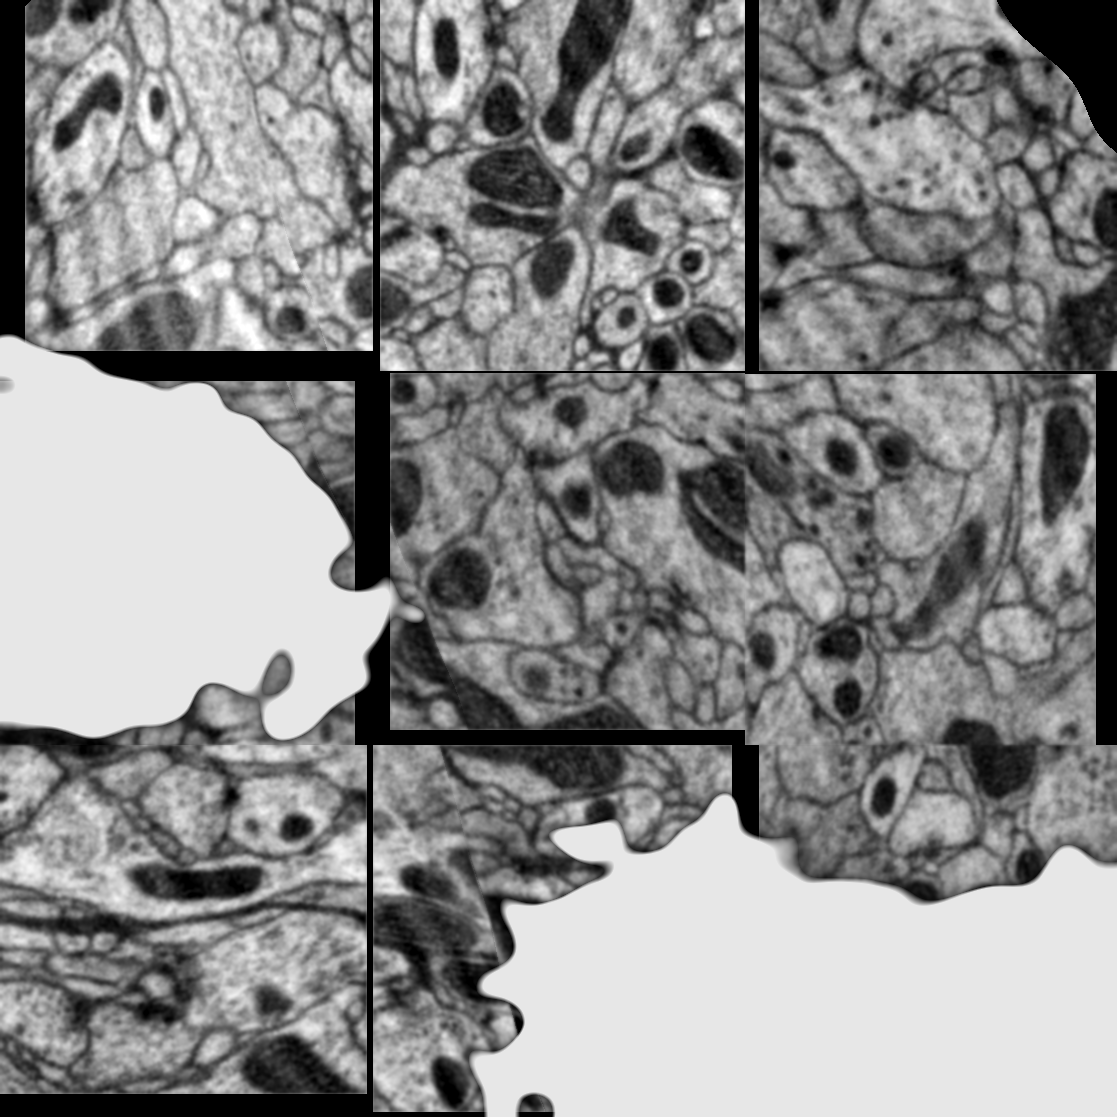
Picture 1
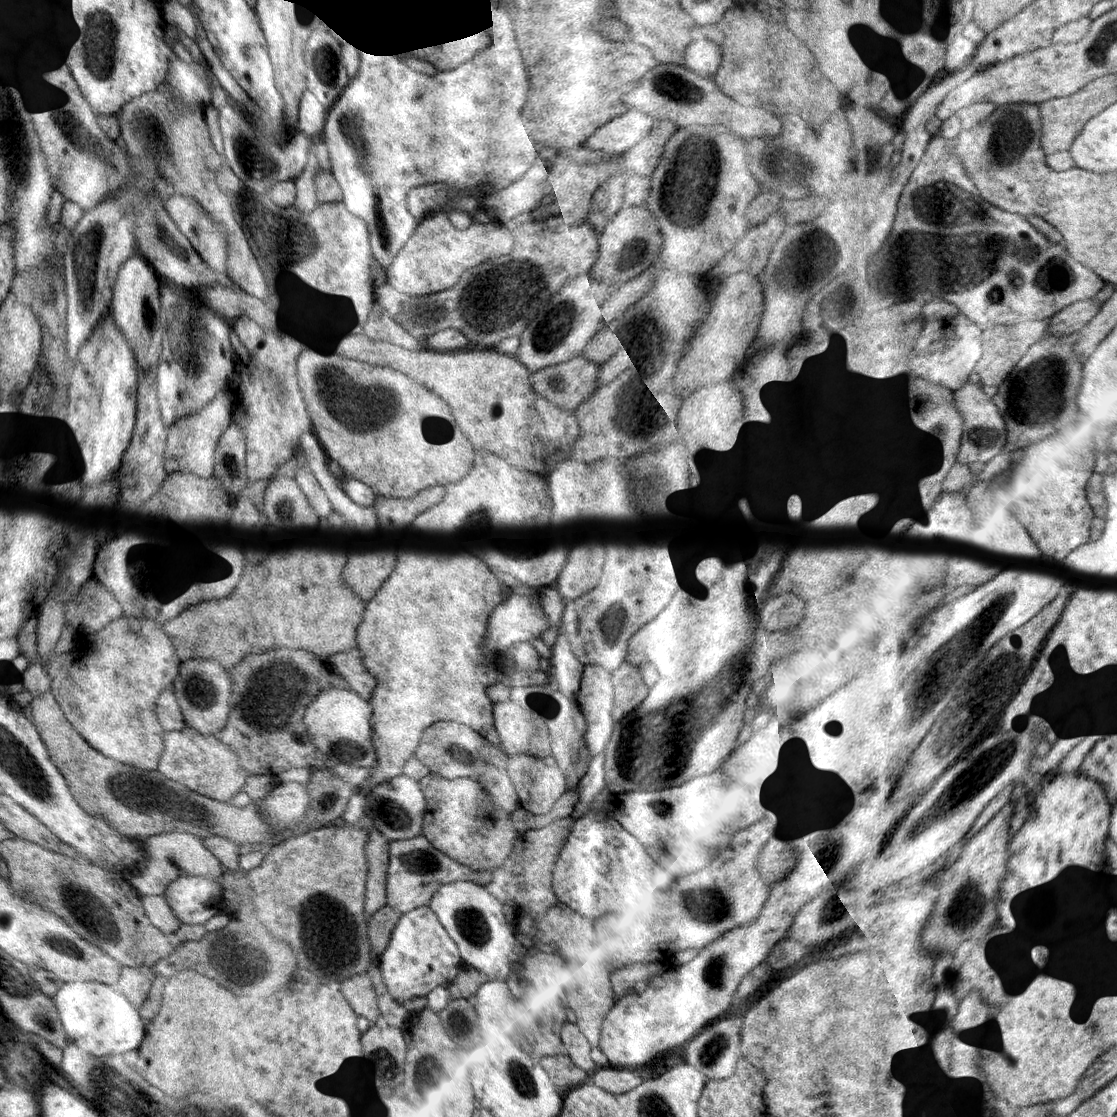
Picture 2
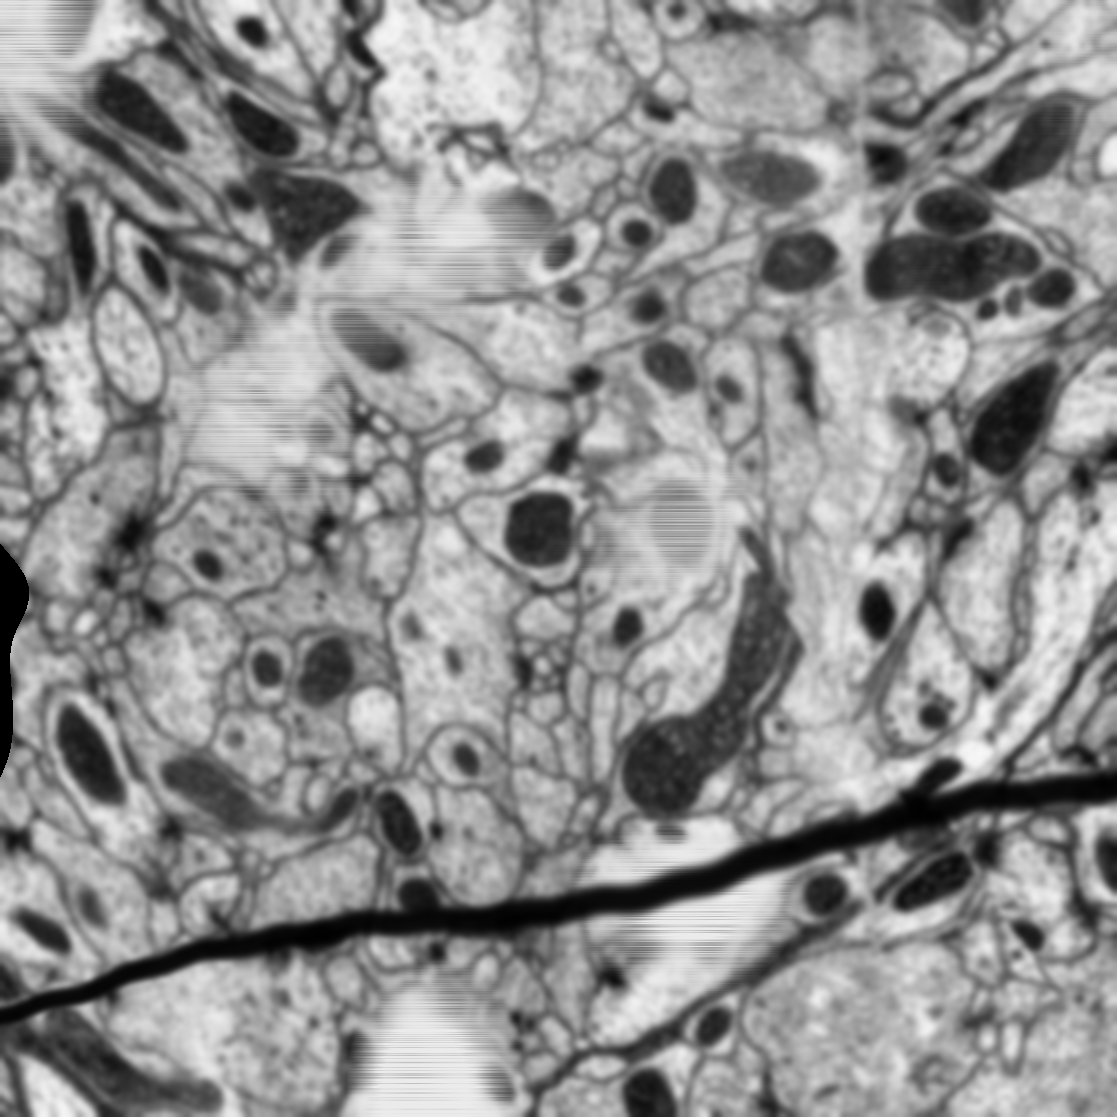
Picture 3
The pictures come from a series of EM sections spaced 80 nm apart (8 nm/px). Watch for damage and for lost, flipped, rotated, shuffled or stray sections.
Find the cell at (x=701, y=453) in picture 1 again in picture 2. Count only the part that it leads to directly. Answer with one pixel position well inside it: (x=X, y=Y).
(x=425, y=635)

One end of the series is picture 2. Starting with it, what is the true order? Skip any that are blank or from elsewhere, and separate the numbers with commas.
2, 3, 1

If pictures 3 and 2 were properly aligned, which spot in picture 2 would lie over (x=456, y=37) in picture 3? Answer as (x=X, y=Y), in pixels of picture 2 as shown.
(x=435, y=95)

